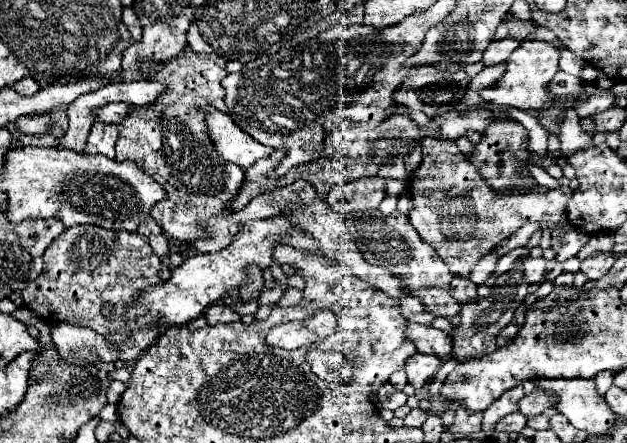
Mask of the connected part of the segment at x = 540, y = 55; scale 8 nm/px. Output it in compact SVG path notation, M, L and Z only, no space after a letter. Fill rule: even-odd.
M525 41L525 45L519 45L507 59L505 73L491 87L483 89L479 95L485 103L499 105L499 107L517 107L523 111L545 109L545 105L551 103L547 85L557 71L559 71L559 51L555 49L553 43Z

